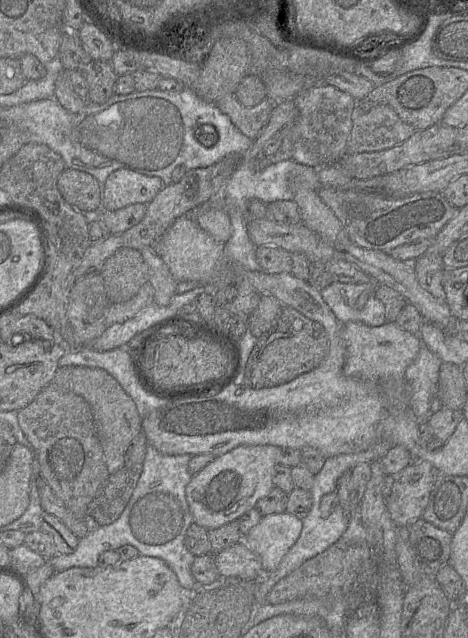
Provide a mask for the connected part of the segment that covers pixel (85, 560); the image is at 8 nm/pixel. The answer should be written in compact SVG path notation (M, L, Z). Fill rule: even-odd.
M148 445L146 455L145 455L145 459L144 459L144 463L143 463L142 473L141 473L140 478L137 482L137 485L136 485L136 487L132 493L132 496L131 496L127 506L126 506L126 508L124 509L124 511L120 515L120 517L116 521L114 521L113 523L111 523L109 525L104 525L104 526L100 526L100 527L93 527L85 537L83 537L79 540L78 546L73 553L71 553L71 554L57 553L51 559L47 560L47 562L56 571L63 571L63 570L66 570L66 569L69 569L72 567L96 567L96 566L98 566L98 558L104 551L117 550L119 547L121 547L125 544L130 544L130 545L133 545L134 547L136 547L138 549L139 553L142 555L150 556L150 557L157 557L157 558L164 560L168 564L168 566L175 572L180 584L185 589L187 589L189 592L195 592L196 590L198 590L198 586L202 586L202 585L196 582L196 580L193 577L192 572L191 572L191 566L192 566L192 563L194 561L195 556L186 548L186 545L185 545L185 535L186 535L187 529L193 523L193 517L192 517L192 514L190 512L190 508L189 508L189 505L188 505L188 502L186 499L186 486L188 485L188 483L190 482L190 480L192 478L192 475L188 469L188 464L189 464L189 461L191 460L192 456L193 455L189 455L189 454L164 455L164 454L160 453L152 445Z

